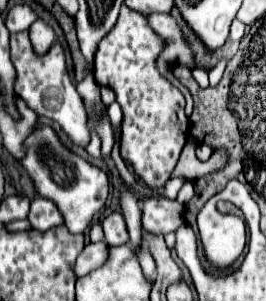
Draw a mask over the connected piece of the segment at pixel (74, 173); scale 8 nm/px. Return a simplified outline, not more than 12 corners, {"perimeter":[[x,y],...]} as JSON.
{"perimeter":[[49,126],[27,140],[23,168],[65,226],[85,234],[109,178]]}

